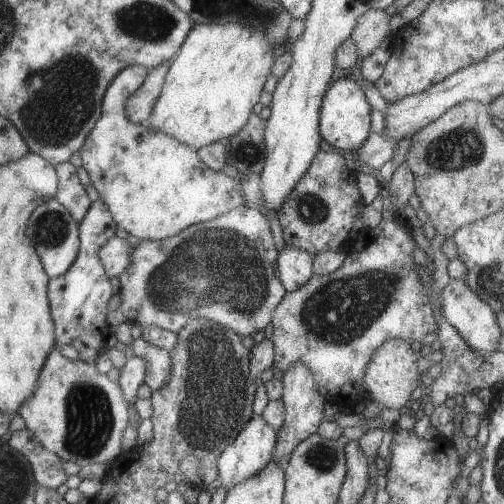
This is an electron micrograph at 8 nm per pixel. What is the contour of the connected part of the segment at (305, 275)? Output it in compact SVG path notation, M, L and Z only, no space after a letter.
M284 245L278 251L277 265L280 280L287 292L300 288L315 274L313 256L292 245Z

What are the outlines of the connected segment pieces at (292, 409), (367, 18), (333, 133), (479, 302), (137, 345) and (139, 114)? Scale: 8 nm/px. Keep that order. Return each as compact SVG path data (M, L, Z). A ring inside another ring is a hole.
M292 363L283 372L283 395L281 396L285 406L285 421L280 430L277 430L277 445L275 446L274 459L286 466L291 452L311 434L317 432L322 420L324 420L324 404L327 403L321 392L317 389L315 378L310 369L304 364Z
M376 8L358 17L350 38L355 42L361 58L372 54L382 42L391 38L390 18L385 10Z
M348 76L334 82L323 96L323 103L319 114L319 129L321 138L328 144L346 150L348 154L353 154L358 147L368 138L371 132L370 111L372 106L368 103L364 94L364 87L356 84L353 76Z
M463 278L451 279L442 290L440 297L441 313L444 318L460 333L460 336L483 358L497 350L499 336L503 333L492 307L478 296Z
M144 337L135 338L131 343L133 354L145 362L145 376L143 382L152 391L163 387L170 376L171 356L167 350L158 348L144 340Z
M172 58L154 68L149 68L146 80L136 89L136 92L131 93L128 97L125 113L131 121L148 124L155 102L162 94L171 62Z

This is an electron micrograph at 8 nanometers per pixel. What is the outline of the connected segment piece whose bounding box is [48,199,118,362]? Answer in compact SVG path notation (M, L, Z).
M102 200L91 202L84 220L79 224L80 246L76 260L61 275L48 283L49 307L55 324L56 348L62 344L73 346L83 361L94 362L100 352L105 352L106 340L114 333L108 324L108 302L112 298L112 282L100 260L100 249L114 237L116 221Z

